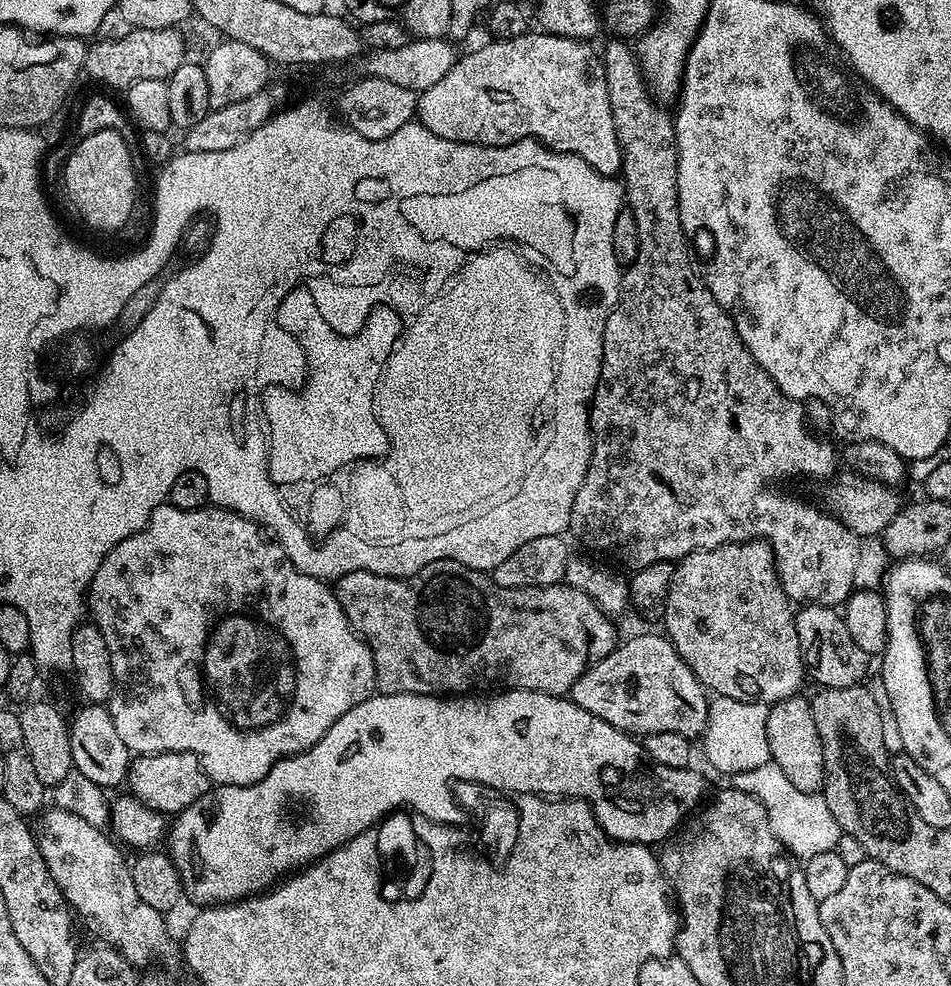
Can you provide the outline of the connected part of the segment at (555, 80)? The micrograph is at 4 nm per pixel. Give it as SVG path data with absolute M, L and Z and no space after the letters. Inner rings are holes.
M529 30L518 38L510 38L509 40L493 39L488 43L492 44L478 49L477 52L470 53L469 56L461 55L450 70L450 74L446 74L446 78L441 78L436 85L430 86L430 90L419 93L416 102L419 123L424 124L426 130L438 134L438 138L446 138L459 144L485 144L487 148L497 148L503 144L513 144L519 140L529 138L539 140L546 148L552 148L556 152L565 152L571 156L580 156L586 162L590 162L590 166L594 166L594 170L598 170L602 175L615 177L621 171L622 157L620 155L618 134L614 126L614 114L610 106L610 94L606 90L604 65L597 49L595 52L591 48L593 45L583 40L566 38L565 36L552 36L543 30Z

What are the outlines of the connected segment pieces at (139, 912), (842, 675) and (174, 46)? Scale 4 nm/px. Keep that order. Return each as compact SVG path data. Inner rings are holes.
M55 806L49 807L43 816L44 821L40 828L38 826L38 839L46 870L50 870L50 878L54 878L62 890L68 907L79 919L80 916L84 919L89 930L101 936L107 947L117 948L122 958L137 970L159 965L156 964L159 960L168 960L175 952L177 955L178 944L168 933L165 913L142 902L134 887L129 861L124 861L115 842L107 836L109 833L90 826L90 822L82 822L78 814L70 814Z
M805 604L796 612L798 646L802 650L804 666L809 677L817 680L820 688L849 688L863 681L870 658L862 646L850 638L843 615L836 608L821 604Z
M180 28L166 30L138 30L125 31L125 36L116 36L113 40L100 40L89 47L84 63L84 72L94 79L109 84L112 88L127 90L134 82L142 82L146 78L167 80L178 70L180 64L185 63L184 36Z

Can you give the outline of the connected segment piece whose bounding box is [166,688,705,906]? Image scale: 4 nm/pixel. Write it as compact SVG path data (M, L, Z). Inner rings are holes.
M521 688L500 690L495 694L452 694L449 696L419 696L409 692L393 696L373 694L366 702L358 702L358 706L346 710L346 714L342 714L342 718L338 718L338 722L334 722L334 726L330 726L330 730L326 730L326 734L313 748L308 748L296 756L288 756L286 759L278 761L258 782L246 786L219 785L215 790L209 790L198 802L186 806L186 810L175 813L173 820L176 821L173 824L171 821L166 832L166 851L171 856L176 869L180 871L180 877L184 883L184 894L189 901L192 899L196 906L231 904L234 900L242 900L253 894L259 894L273 887L281 878L321 860L324 856L329 856L334 849L341 848L346 842L350 842L355 836L366 831L367 828L379 825L385 816L397 810L408 809L415 812L417 816L426 817L427 820L437 820L439 824L459 825L463 821L460 819L466 816L466 812L454 795L454 788L451 788L452 780L470 784L484 784L488 788L494 788L505 794L531 792L534 796L586 800L592 807L593 814L596 815L596 821L610 839L621 844L656 846L673 835L681 827L685 817L705 799L704 780L694 769L695 767L692 766L671 768L654 762L654 758L637 737L610 726L610 722L602 722L602 718L594 718L594 714L590 714L590 710L582 710L582 706L578 706L572 699L563 696L551 696ZM220 804L224 807L224 828L219 828L216 824L208 824L212 820L212 812L218 811Z

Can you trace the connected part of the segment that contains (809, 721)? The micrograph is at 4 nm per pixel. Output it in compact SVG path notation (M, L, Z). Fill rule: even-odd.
M797 694L779 700L771 705L766 718L766 737L769 742L771 763L776 764L798 786L798 790L820 792L824 787L824 755L822 754L822 738L818 734L818 726L814 726L812 701L804 694Z

